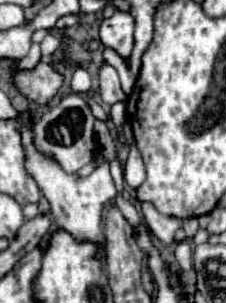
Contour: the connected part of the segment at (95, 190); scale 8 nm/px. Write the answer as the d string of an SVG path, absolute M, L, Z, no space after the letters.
M30 129L22 131L22 145L24 145L26 157L28 157L26 169L38 183L42 195L48 199L50 213L52 213L56 225L60 229L64 229L66 233L70 233L76 241L80 241L80 243L88 241L88 243L96 245L96 259L100 259L104 263L106 261L106 239L102 233L100 213L102 213L102 203L116 197L116 187L112 183L108 163L94 169L94 173L90 173L88 177L70 175L70 173L62 173L62 169L58 169L58 165L54 165L54 161L46 161L46 157L38 157L38 153L34 153L34 149L30 149Z

